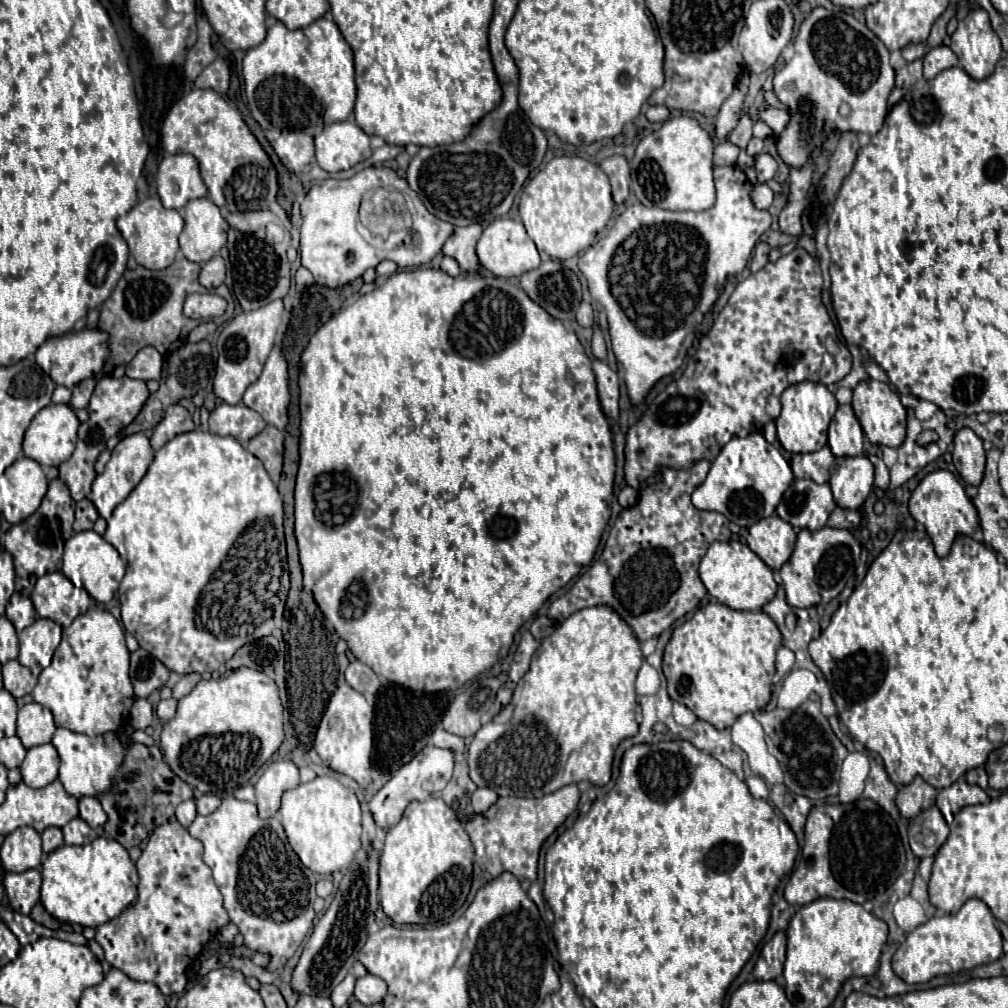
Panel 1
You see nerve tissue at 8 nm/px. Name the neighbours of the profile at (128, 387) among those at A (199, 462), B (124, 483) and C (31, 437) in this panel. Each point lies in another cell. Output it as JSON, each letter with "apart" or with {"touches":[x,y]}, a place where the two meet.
{"A":"apart","B":{"touches":[90,486]},"C":{"touches":[74,446]}}

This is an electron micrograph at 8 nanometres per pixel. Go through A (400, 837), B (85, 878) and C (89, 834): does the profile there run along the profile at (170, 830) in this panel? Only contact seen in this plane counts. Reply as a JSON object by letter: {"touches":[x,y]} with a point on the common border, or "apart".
{"A":"apart","B":{"touches":[132,904]},"C":"apart"}

